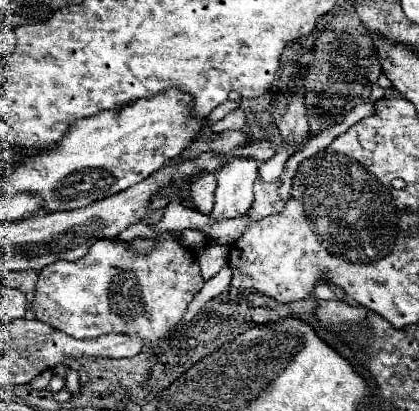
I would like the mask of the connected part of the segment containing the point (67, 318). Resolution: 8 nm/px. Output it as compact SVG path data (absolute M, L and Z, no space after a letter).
M171 233L157 235L157 247L149 255L141 257L127 251L127 243L119 243L113 239L97 241L91 245L89 253L73 263L51 263L41 269L35 301L31 303L31 311L35 319L49 323L51 327L59 327L63 333L75 339L91 339L107 333L121 335L137 335L147 345L161 343L183 319L189 303L195 299L203 286L199 261L195 255L191 257L185 247L175 241Z

